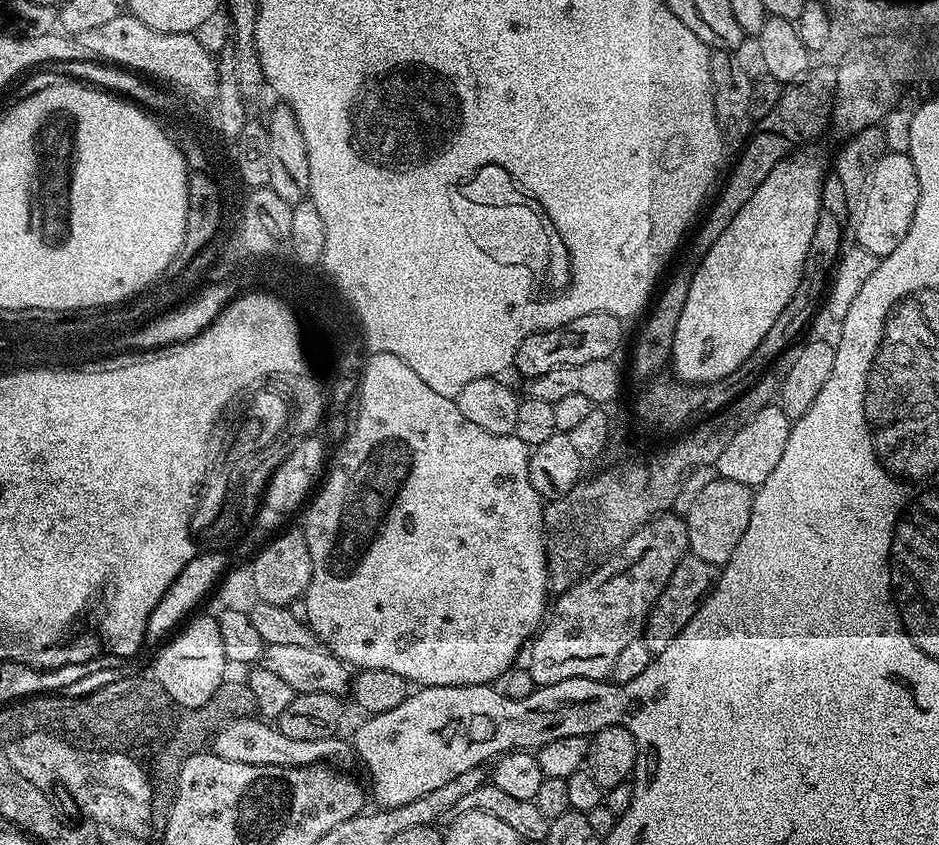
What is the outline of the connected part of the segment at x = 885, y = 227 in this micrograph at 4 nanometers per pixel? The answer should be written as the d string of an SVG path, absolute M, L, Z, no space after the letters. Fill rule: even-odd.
M885 151L884 156L878 158L878 163L874 165L874 175L871 176L869 188L866 190L866 206L863 207L863 213L854 222L855 243L870 250L870 254L878 258L888 256L897 248L898 242L906 238L910 230L910 222L914 222L914 210L918 210L918 173L914 170L914 162L907 152Z

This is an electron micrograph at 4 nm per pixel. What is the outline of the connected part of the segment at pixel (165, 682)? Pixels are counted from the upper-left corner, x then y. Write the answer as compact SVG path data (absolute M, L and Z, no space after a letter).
M212 614L195 616L193 615L164 644L169 643L157 654L156 672L154 672L154 679L164 687L166 694L170 694L174 702L187 708L201 707L204 703L209 702L211 696L226 679L224 668L229 667L226 654L222 650L222 634L218 634L216 616Z

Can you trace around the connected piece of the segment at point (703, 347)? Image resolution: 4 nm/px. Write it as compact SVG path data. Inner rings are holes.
M794 156L774 166L718 236L714 246L710 246L709 252L695 265L693 281L674 330L670 359L675 379L685 380L685 385L712 386L737 375L746 358L758 350L758 342L766 338L770 326L778 322L778 314L786 310L790 298L794 298L794 290L798 290L806 254L814 238L814 226L818 226L822 211L820 199L826 168L816 156Z

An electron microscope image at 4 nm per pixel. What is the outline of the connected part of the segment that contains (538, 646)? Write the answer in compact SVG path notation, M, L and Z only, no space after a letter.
M661 514L654 517L649 524L642 525L620 547L619 552L609 556L599 568L582 577L574 586L570 586L570 590L555 597L527 653L529 656L526 667L530 678L534 678L536 685L542 688L554 682L562 682L566 678L608 680L618 654L622 654L622 650L626 650L630 642L641 639L644 623L658 594L662 594L666 582L670 582L670 574L674 574L674 566L678 566L678 562L688 551L688 525L683 515Z

